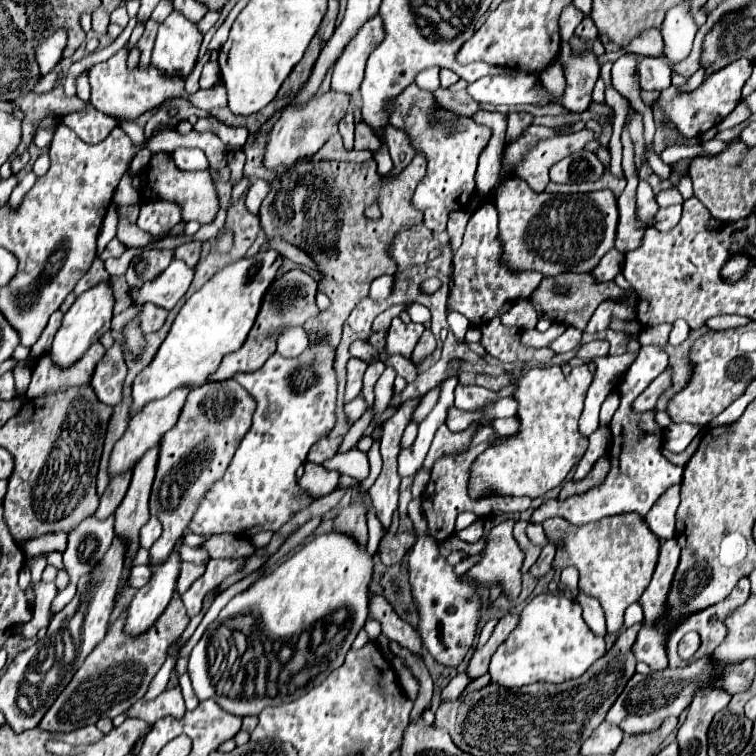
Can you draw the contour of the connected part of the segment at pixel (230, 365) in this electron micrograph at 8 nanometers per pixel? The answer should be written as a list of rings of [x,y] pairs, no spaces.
[[[293,269],[285,275],[281,275],[277,281],[273,281],[273,285],[269,287],[269,293],[265,295],[265,301],[261,305],[261,313],[257,315],[257,321],[255,321],[245,345],[241,345],[241,349],[233,351],[233,353],[225,355],[219,369],[213,375],[209,375],[207,381],[225,381],[225,379],[233,379],[237,373],[251,373],[251,371],[263,367],[263,363],[275,353],[275,341],[283,329],[303,325],[307,319],[311,319],[319,313],[319,309],[315,305],[315,293],[317,293],[317,281],[301,269]]]

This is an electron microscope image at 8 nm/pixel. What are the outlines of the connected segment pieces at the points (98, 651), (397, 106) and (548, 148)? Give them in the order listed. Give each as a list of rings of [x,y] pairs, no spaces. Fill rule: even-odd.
[[[179,597],[171,599],[167,611],[143,635],[137,635],[137,637],[127,635],[123,629],[125,617],[127,617],[127,611],[107,627],[107,635],[103,637],[103,641],[95,645],[95,649],[87,655],[79,671],[65,687],[65,691],[45,713],[39,725],[41,729],[47,729],[49,733],[59,733],[59,731],[69,733],[85,725],[97,723],[101,717],[115,719],[117,715],[125,713],[129,705],[135,705],[147,693],[155,673],[161,669],[161,665],[167,659],[169,647],[179,641],[179,637],[183,635],[189,623],[185,605]]]
[[[411,83],[397,101],[393,101],[391,125],[403,129],[417,153],[427,161],[425,177],[417,183],[413,205],[423,211],[423,225],[431,231],[445,231],[449,213],[467,209],[475,193],[475,171],[481,151],[491,139],[491,129],[475,123],[471,117],[457,115],[445,107],[439,107],[431,91],[419,89]]]
[[[587,129],[573,135],[557,135],[541,139],[513,167],[513,175],[525,181],[535,193],[543,193],[549,183],[549,165],[555,165],[557,161],[575,151],[581,151],[589,141],[593,141],[593,133]]]

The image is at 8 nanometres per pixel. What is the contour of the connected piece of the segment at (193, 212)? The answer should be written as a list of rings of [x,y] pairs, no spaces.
[[[165,153],[153,155],[149,161],[149,167],[145,169],[145,187],[143,187],[143,197],[145,201],[151,199],[167,199],[167,201],[177,201],[183,207],[183,219],[185,221],[199,221],[199,223],[211,223],[219,211],[219,195],[217,187],[209,175],[209,171],[189,171],[181,173]]]

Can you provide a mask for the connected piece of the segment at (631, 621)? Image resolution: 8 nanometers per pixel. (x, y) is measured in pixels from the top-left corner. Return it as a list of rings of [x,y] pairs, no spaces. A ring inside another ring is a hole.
[[[633,603],[627,611],[625,611],[625,627],[629,625],[635,625],[635,623],[641,623],[643,621],[643,613],[641,613],[641,605],[639,603]]]

